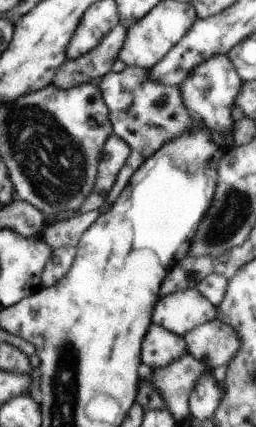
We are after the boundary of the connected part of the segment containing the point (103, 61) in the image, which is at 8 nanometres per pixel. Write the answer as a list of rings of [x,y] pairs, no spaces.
[[[119,22],[93,51],[78,60],[66,61],[54,84],[62,90],[72,90],[78,84],[97,83],[112,71],[126,37],[127,28]]]

